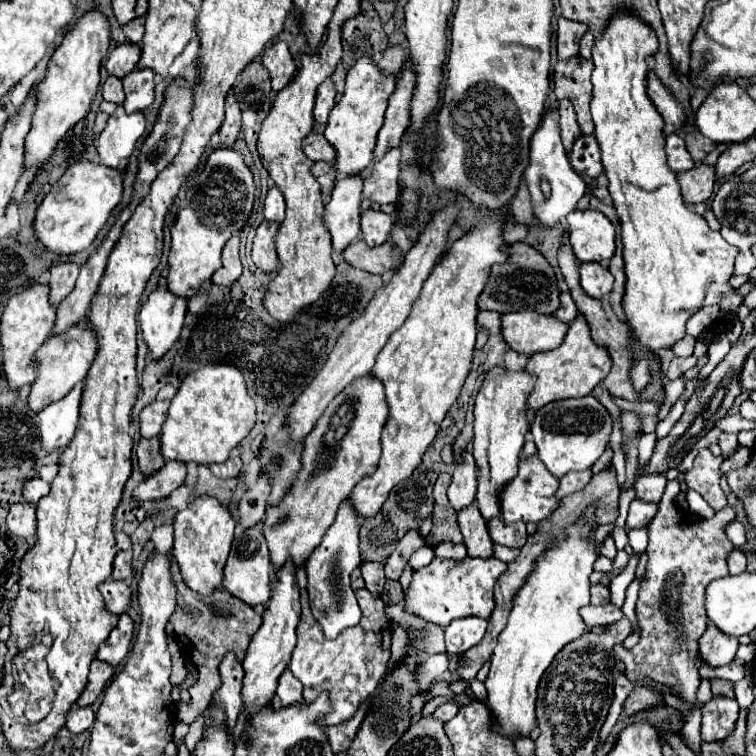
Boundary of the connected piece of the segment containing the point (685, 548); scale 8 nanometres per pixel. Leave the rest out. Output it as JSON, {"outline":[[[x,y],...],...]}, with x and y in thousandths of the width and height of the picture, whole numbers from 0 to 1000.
{"outline":[[[897,635],[881,640],[870,677],[857,698],[857,746],[852,762],[847,765],[841,796],[847,847],[836,860],[815,854],[812,865],[825,876],[825,892],[831,899],[847,902],[857,894],[873,905],[889,907],[899,923],[921,929],[921,915],[926,907],[923,884],[929,878],[923,865],[923,844],[934,833],[931,778],[942,767],[963,762],[960,735],[971,722],[960,712],[958,698],[971,688],[974,675],[960,669],[958,675],[950,675],[944,685],[931,688],[894,667],[894,656],[889,653],[897,651]]]}

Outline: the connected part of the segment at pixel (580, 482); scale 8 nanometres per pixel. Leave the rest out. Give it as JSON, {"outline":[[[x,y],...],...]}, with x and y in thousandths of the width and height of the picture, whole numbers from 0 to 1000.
{"outline":[[[757,624],[757,627],[746,627],[746,632],[741,632],[741,643],[735,648],[735,659],[746,659],[757,651],[770,648],[783,632],[783,624]]]}

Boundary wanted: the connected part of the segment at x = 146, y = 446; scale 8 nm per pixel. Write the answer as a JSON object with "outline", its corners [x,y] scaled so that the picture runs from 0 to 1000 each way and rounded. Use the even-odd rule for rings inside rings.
{"outline":[[[212,577],[209,579],[185,579],[183,585],[183,616],[196,630],[217,616],[217,606],[212,606]]]}

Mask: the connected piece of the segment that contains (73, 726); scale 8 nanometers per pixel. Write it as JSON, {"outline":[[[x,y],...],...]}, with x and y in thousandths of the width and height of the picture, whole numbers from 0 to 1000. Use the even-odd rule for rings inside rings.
{"outline":[[[119,934],[114,937],[95,937],[87,947],[87,963],[95,968],[95,971],[108,971],[114,968],[124,955],[124,942]]]}

